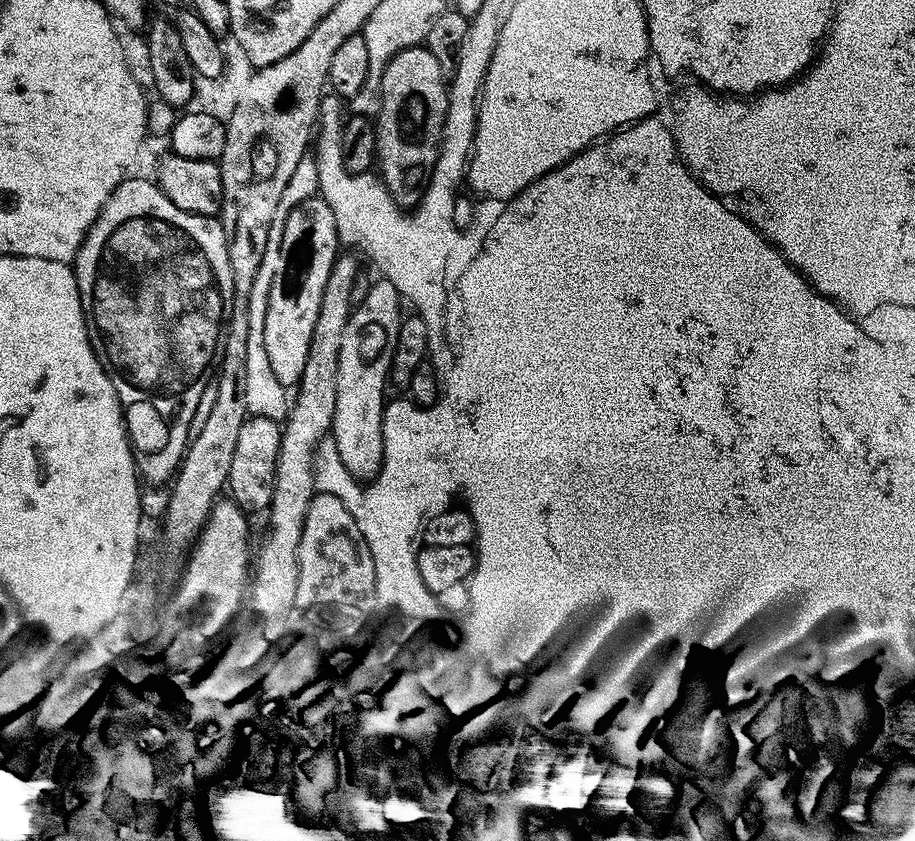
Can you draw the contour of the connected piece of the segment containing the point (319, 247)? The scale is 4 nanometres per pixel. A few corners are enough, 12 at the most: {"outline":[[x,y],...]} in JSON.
{"outline":[[323,198],[278,236],[264,314],[274,378],[306,374],[342,252]]}

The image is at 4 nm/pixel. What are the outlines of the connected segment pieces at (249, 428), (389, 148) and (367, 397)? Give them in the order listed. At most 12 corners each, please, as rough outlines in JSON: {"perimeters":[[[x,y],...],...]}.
{"perimeters":[[[268,414],[242,426],[227,491],[267,513],[284,435]],[[427,46],[386,68],[375,117],[393,200],[424,199],[448,124]],[[380,278],[342,338],[330,433],[361,482],[384,465],[384,391],[402,319]]]}

